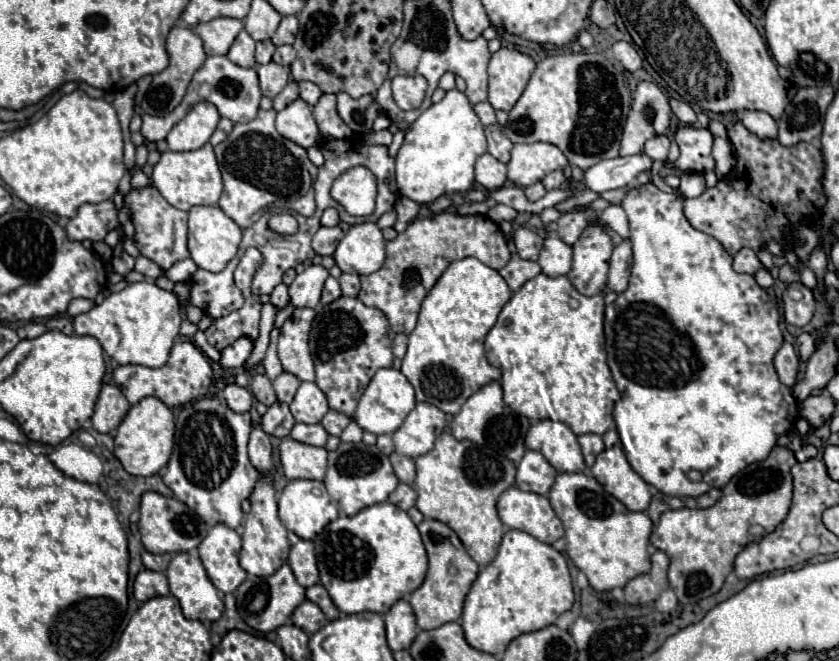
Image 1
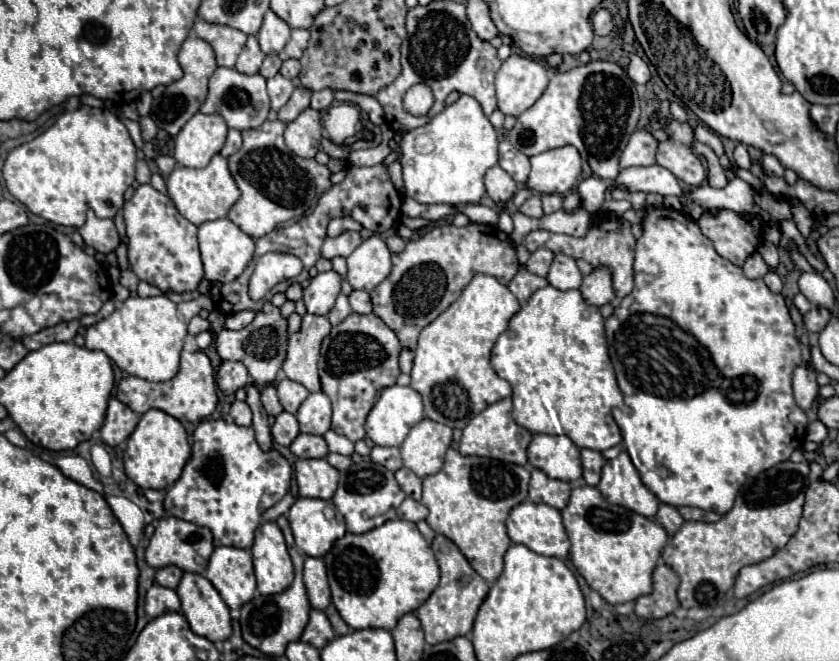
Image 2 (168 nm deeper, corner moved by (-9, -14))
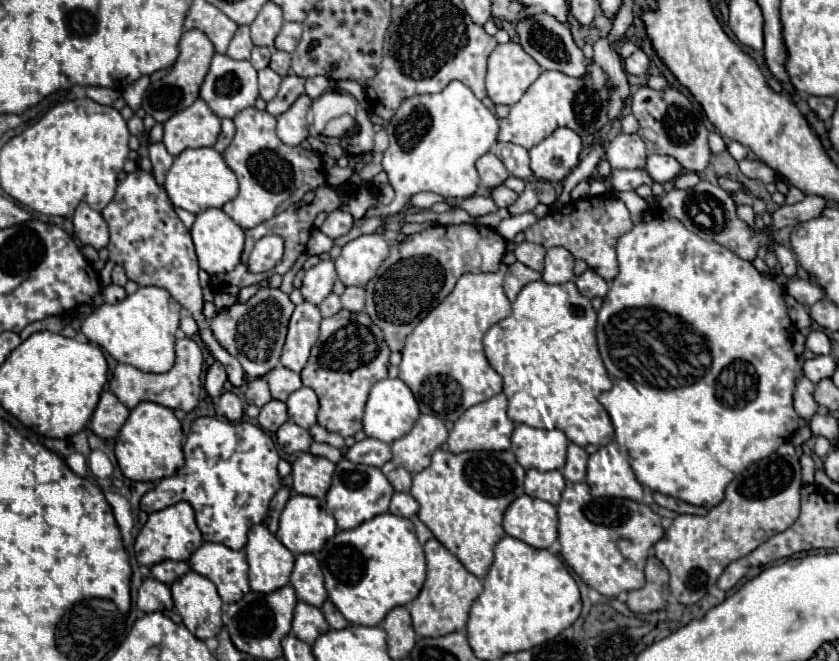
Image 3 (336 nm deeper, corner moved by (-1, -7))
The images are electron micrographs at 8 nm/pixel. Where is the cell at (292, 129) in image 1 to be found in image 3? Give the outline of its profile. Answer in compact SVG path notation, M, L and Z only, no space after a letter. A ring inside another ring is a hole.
M300 95L294 105L278 117L276 135L286 145L300 145L308 137L308 121L306 113L312 105L312 99L308 95Z

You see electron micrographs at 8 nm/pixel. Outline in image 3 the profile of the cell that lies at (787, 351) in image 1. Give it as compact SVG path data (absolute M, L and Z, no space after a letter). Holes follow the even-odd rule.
M800 375L796 379L796 387L794 387L794 409L804 419L810 419L818 411L818 405L814 401L812 393L814 393L814 383L808 377Z

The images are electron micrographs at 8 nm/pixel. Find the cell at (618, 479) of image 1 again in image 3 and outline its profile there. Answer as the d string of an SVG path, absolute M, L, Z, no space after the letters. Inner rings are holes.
M614 441L590 455L586 483L596 497L622 497L632 501L642 501L644 497L644 487L634 477L628 459L622 457Z

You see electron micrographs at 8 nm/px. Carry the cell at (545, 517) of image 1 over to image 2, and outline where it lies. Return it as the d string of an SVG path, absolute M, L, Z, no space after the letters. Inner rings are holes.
M530 500L512 508L506 520L508 536L516 544L524 544L536 554L566 558L570 540L562 524L562 516L548 504L534 504Z

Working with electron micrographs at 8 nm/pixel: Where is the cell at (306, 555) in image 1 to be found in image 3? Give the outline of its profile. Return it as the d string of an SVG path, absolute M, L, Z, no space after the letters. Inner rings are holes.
M302 553L296 557L294 571L290 575L290 585L296 589L300 601L310 603L314 607L320 607L328 597L318 559L312 553Z

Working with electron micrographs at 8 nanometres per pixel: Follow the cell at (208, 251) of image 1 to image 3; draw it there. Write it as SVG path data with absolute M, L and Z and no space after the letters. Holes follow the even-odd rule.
M206 209L196 215L196 221L192 225L192 241L196 245L196 255L200 269L204 269L210 275L228 273L240 263L240 255L244 249L244 229L238 227L222 209Z

